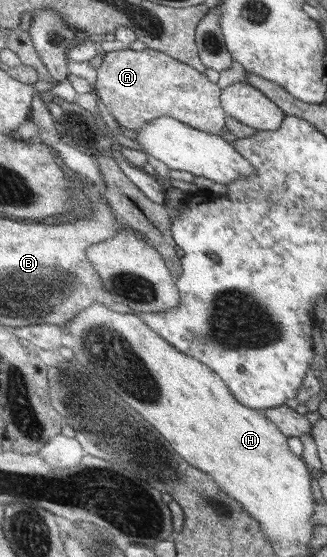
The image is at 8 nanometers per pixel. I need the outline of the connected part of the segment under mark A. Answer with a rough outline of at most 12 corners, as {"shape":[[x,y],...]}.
{"shape":[[162,51],[108,52],[95,89],[119,126],[226,128],[223,90]]}

